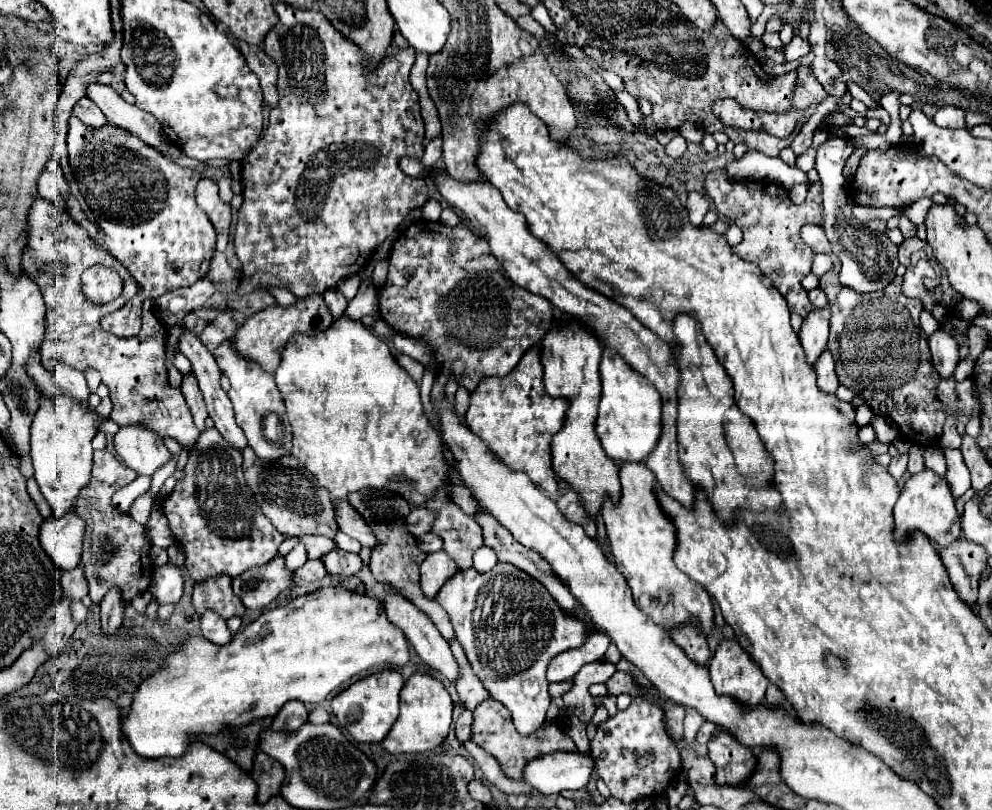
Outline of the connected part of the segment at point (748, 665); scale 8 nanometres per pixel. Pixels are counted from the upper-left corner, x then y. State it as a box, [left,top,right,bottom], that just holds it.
[709,639,767,707]

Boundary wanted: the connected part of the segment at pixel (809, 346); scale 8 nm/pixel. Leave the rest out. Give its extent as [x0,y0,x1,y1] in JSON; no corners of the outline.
[799,307,829,363]

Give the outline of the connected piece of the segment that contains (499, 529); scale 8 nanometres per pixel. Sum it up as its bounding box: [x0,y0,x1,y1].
[475,509,585,619]

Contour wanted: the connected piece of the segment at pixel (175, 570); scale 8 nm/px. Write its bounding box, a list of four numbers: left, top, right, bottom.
[149,563,183,605]

